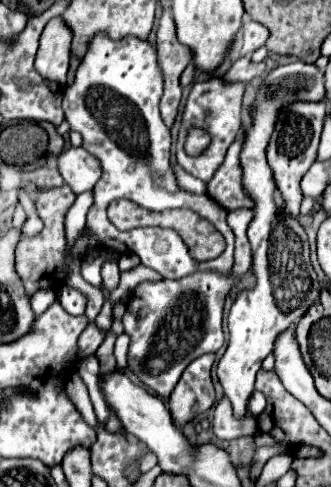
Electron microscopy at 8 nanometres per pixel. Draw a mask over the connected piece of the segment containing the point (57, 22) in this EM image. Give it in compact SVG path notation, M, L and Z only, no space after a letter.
M62 16L52 18L40 36L40 48L36 54L36 70L40 72L40 76L58 84L66 84L70 66L70 44L72 28L64 24Z

